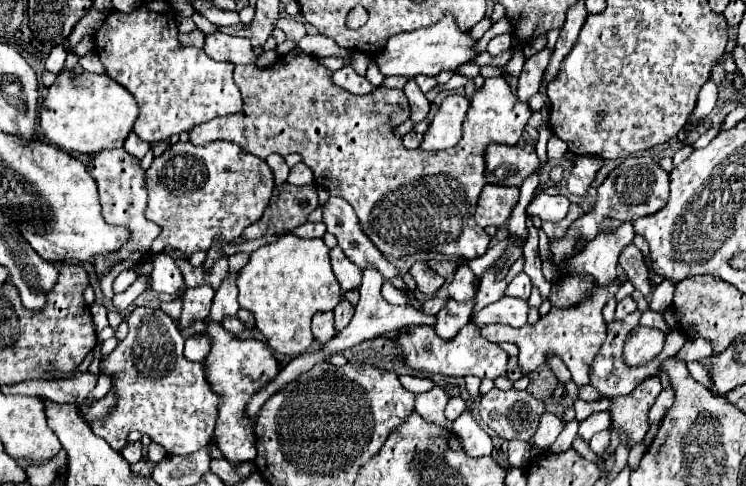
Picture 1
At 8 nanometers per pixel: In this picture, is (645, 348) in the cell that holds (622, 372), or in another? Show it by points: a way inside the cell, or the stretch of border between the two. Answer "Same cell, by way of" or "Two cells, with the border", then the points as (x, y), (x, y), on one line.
Two cells, with the border (625, 341), (623, 350), (624, 361), (628, 365), (633, 366), (647, 364), (648, 361), (651, 361), (660, 354), (665, 345)

